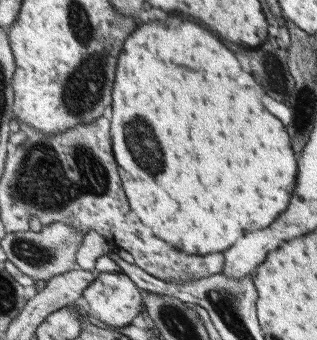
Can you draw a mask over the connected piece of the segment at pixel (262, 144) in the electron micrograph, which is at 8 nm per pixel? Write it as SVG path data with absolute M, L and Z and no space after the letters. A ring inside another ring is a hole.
M170 17L168 21L152 21L138 27L134 37L126 41L126 49L118 61L118 73L114 83L114 117L112 117L114 155L118 157L118 171L122 173L130 208L154 231L154 235L190 255L224 253L225 249L230 248L230 245L236 239L240 239L246 231L270 225L276 219L276 215L286 209L290 191L294 187L296 159L290 151L284 125L260 105L262 95L264 91L260 89L260 85L248 73L240 71L236 57L222 45L222 41L214 33L192 21L182 21L180 17Z

